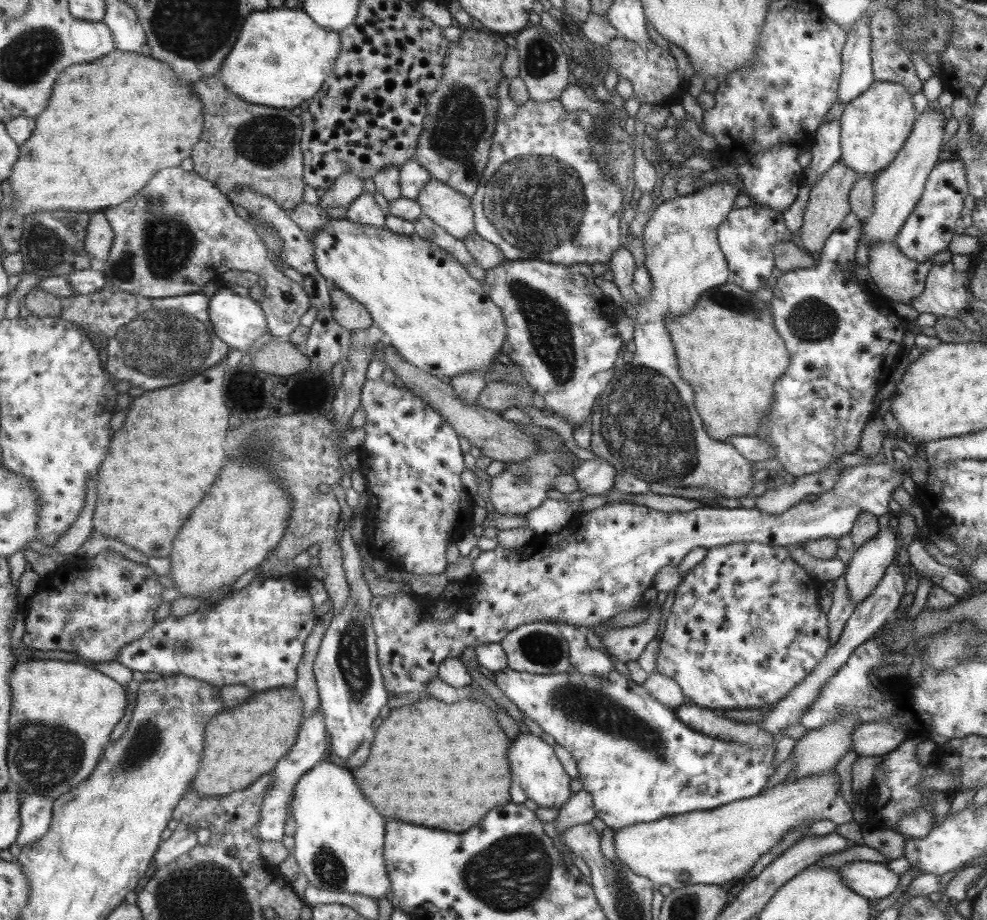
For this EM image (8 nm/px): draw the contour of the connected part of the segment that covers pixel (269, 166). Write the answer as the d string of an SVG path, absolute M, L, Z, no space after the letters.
M217 74L215 77L203 78L192 84L203 105L203 133L200 140L192 148L190 159L192 171L201 178L208 179L225 195L241 187L264 194L272 198L281 210L290 212L302 201L301 194L304 180L301 180L301 150L302 121L293 116L290 109L279 109L270 106L254 105L237 98L224 85L224 80Z

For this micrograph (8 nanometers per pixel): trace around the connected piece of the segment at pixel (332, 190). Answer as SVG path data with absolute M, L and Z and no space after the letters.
M352 172L341 173L326 191L318 199L318 204L323 210L325 207L340 207L350 205L356 196L363 192L362 181Z

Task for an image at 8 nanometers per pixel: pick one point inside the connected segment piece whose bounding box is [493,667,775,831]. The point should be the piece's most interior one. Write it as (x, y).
(639, 762)

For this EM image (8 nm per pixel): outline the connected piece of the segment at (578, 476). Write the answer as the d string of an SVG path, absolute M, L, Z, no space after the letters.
M599 457L581 461L571 472L577 482L577 491L584 492L587 496L606 494L612 489L616 473L613 466Z

